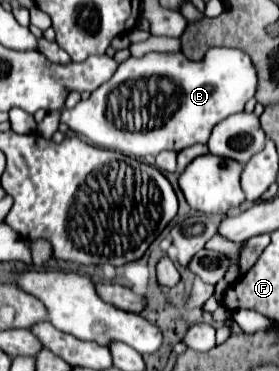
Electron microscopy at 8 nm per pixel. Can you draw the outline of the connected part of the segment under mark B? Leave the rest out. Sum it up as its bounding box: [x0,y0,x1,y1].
[61,47,257,157]

